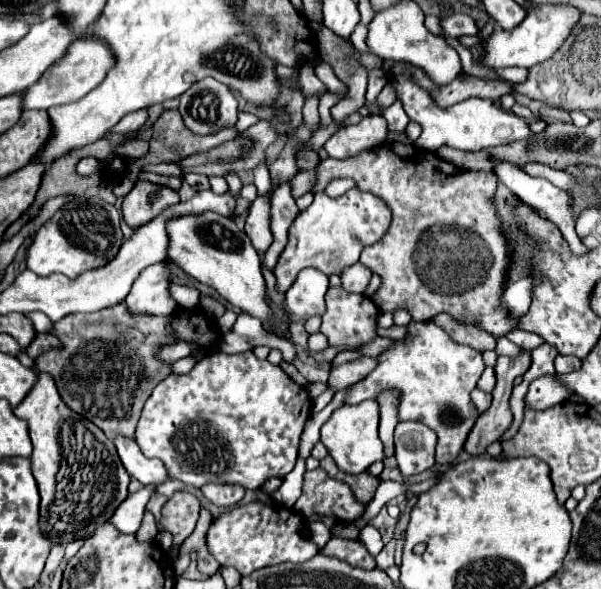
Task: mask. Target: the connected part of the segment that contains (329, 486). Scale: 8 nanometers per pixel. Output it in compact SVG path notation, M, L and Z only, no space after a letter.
M322 467L304 473L304 487L300 499L292 507L302 517L334 517L338 521L350 521L352 515L362 515L364 505L354 499L350 487L342 481L330 479Z

